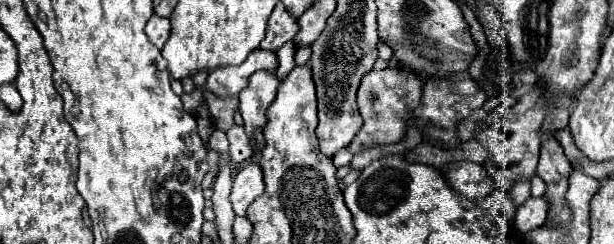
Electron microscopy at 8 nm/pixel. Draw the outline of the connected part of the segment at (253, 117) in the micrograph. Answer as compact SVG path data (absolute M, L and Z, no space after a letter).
M257 71L251 75L247 91L239 93L239 113L243 117L245 135L255 149L255 131L267 125L267 109L277 95L277 77L267 75L267 71Z

